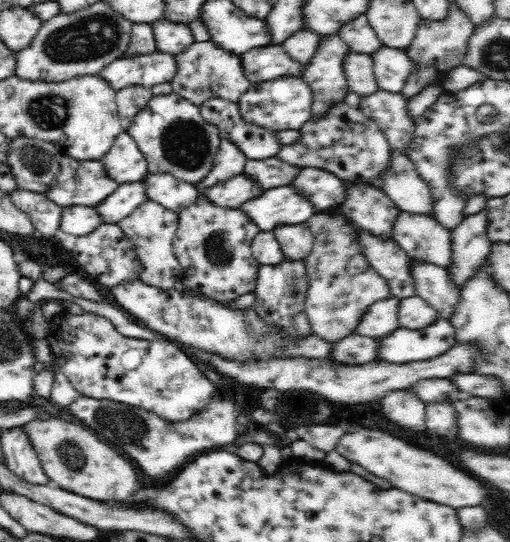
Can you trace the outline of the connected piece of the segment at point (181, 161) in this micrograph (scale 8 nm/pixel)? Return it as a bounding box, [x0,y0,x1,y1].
[126,92,222,184]

